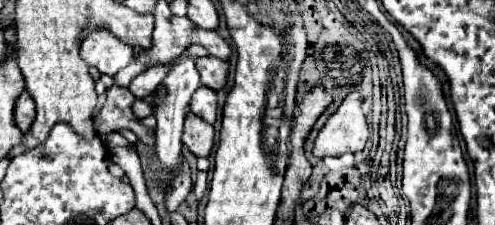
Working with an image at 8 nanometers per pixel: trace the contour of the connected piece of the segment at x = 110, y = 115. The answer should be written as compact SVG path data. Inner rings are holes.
M112 85L106 91L106 103L100 113L94 117L94 129L98 133L110 133L120 129L130 129L138 135L138 139L146 145L154 145L154 131L148 127L138 125L136 117L132 115L130 107L134 103L134 95L120 85Z

